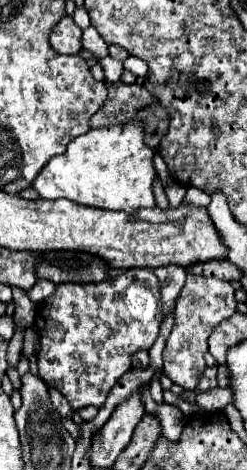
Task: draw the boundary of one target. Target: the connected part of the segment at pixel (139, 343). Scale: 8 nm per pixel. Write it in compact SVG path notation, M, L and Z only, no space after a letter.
M129 269L115 279L109 279L109 283L59 283L55 293L39 305L35 321L39 329L37 373L49 387L61 391L73 409L89 405L103 407L113 385L131 369L131 357L137 351L149 351L153 347L161 321L161 285L153 269Z

